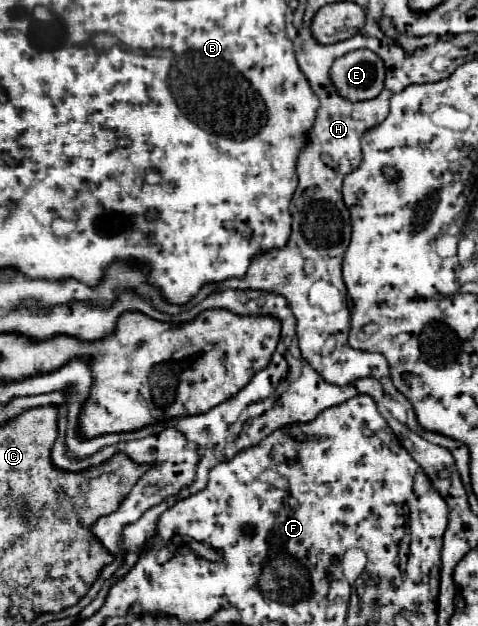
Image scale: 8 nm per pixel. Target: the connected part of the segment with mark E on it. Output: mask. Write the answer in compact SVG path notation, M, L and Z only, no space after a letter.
M369 49L349 51L335 59L331 81L337 93L349 101L375 99L383 89L385 65L381 57Z

